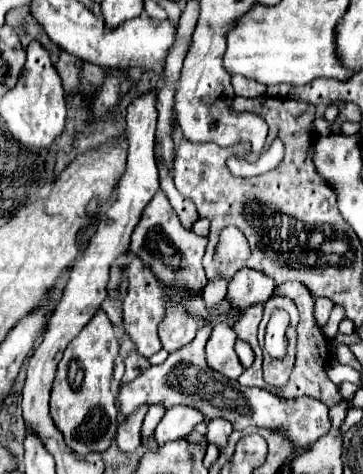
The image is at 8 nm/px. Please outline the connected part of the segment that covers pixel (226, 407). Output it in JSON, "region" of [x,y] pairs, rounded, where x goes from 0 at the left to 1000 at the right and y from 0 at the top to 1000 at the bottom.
{"region":[[[567,671],[562,688],[540,700],[540,713],[518,730],[501,730],[496,738],[474,743],[452,768],[413,772],[391,793],[380,793],[358,810],[342,810],[325,831],[331,869],[353,878],[397,848],[402,852],[446,848],[457,861],[474,861],[479,852],[512,852],[556,865],[567,882],[623,882],[628,890],[639,890],[645,907],[672,907],[683,899],[766,907],[821,949],[848,945],[909,907],[904,861],[882,844],[865,844],[865,840],[788,844],[738,823],[661,814],[650,802],[628,802],[612,789],[573,776],[562,755],[562,730],[584,696],[579,688],[584,688],[584,675]]]}

